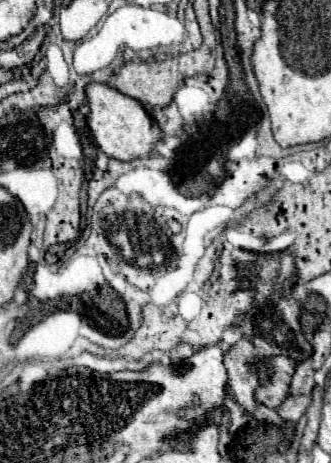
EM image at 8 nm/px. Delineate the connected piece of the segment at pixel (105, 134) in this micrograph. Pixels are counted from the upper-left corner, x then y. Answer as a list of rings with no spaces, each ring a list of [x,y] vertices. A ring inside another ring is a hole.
[[[101,82],[87,84],[85,98],[89,106],[87,124],[91,128],[95,144],[107,156],[117,158],[117,160],[133,160],[137,156],[147,156],[153,144],[161,138],[161,130],[155,126],[151,116],[145,112],[145,108],[135,98],[129,98],[121,94],[119,90],[107,84],[101,84]]]

